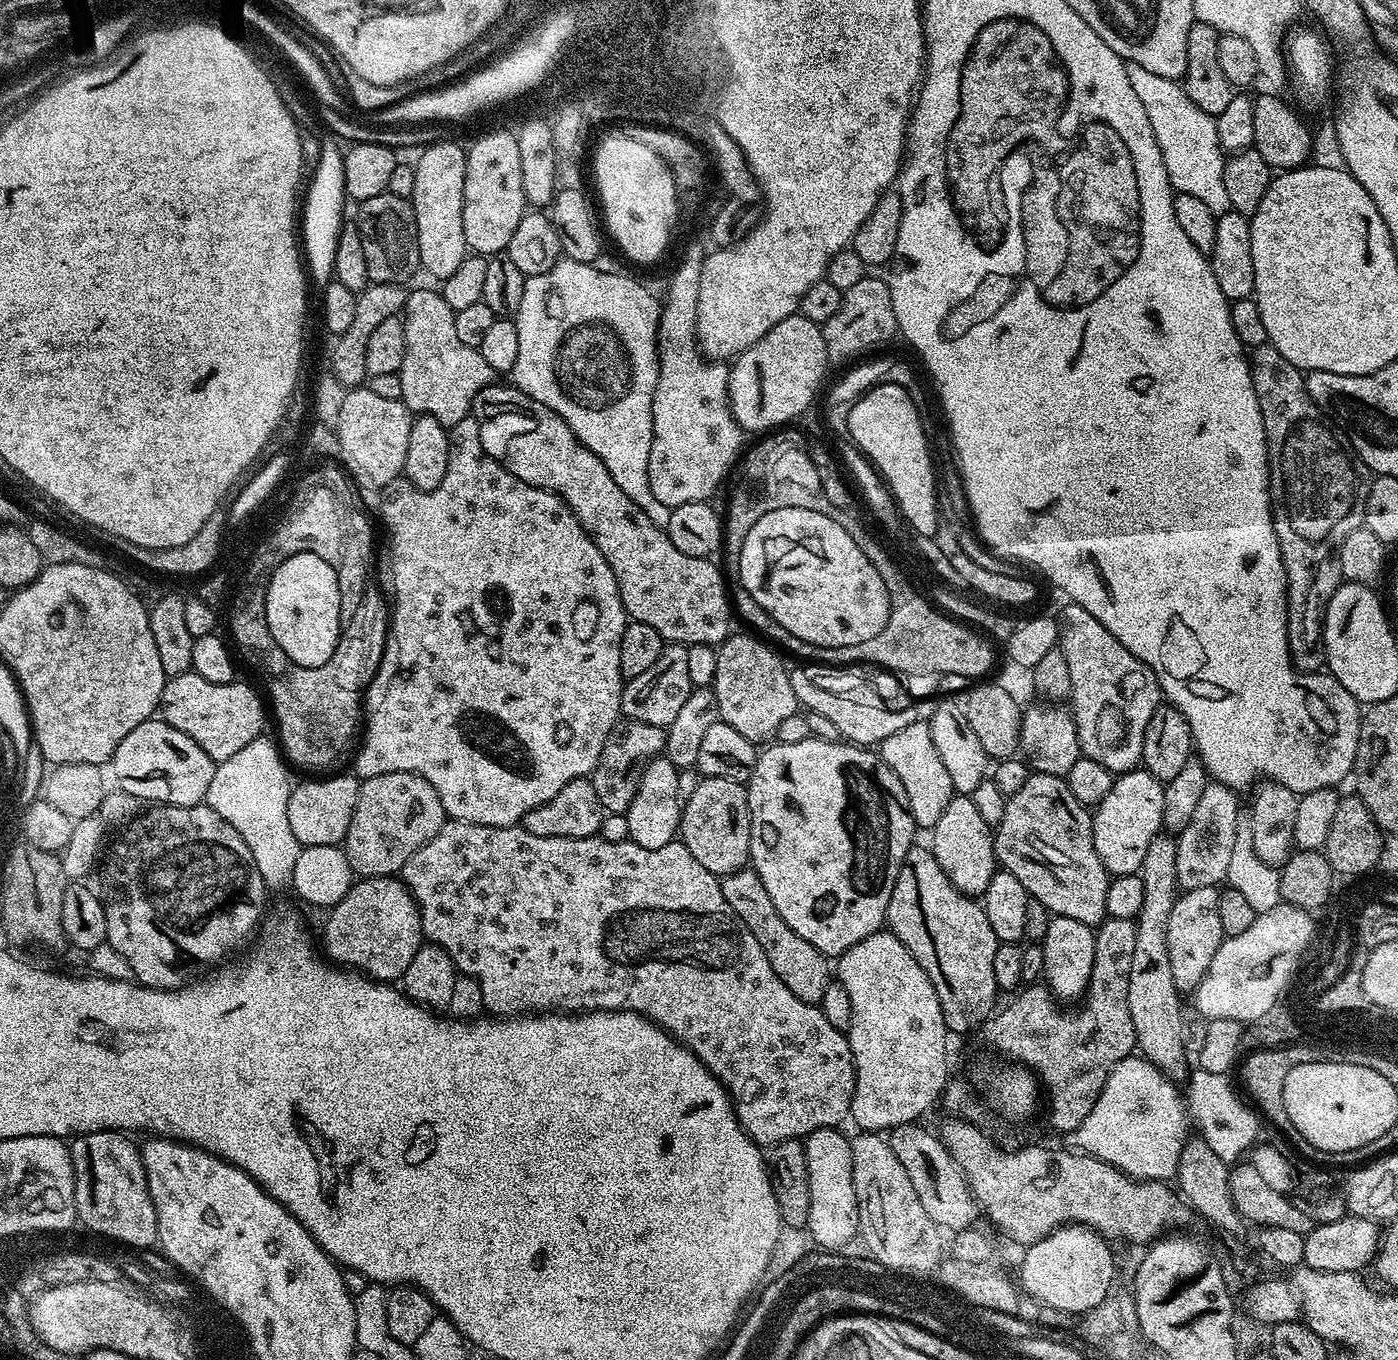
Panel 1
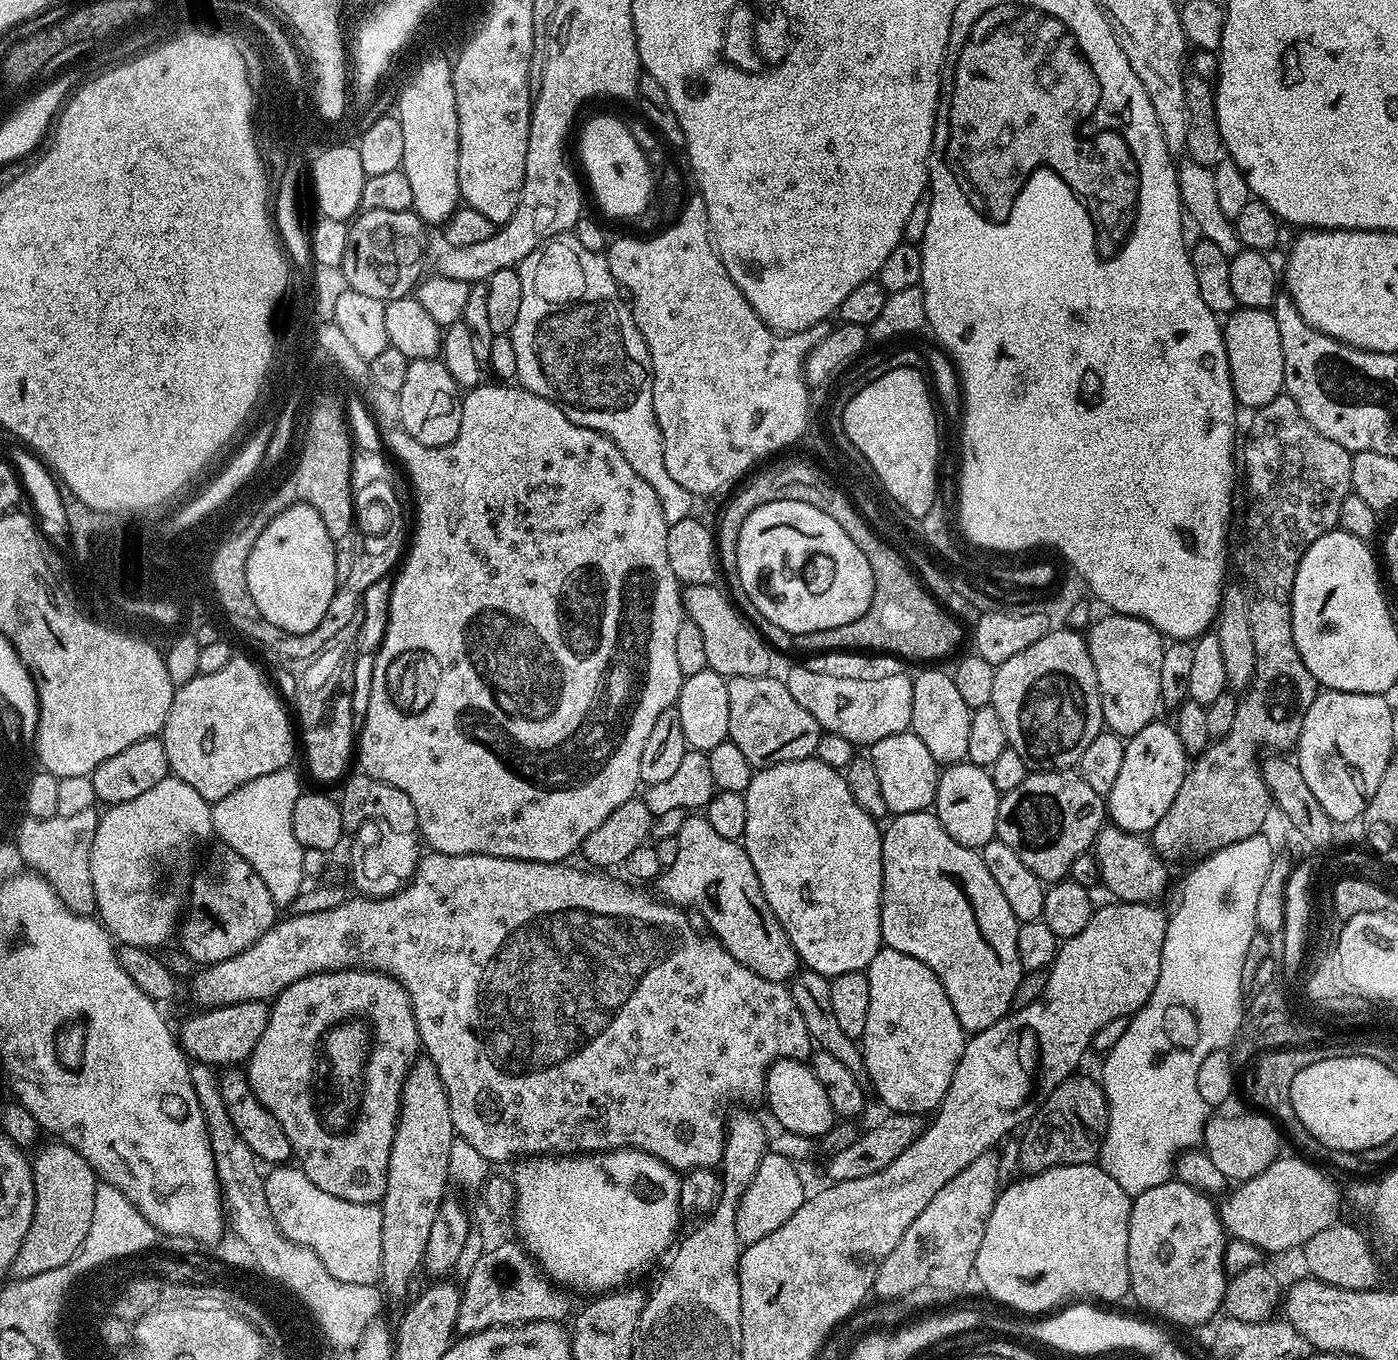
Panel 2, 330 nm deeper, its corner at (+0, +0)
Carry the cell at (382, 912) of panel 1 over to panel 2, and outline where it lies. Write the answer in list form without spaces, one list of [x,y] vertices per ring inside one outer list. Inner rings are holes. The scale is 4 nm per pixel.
[[[247,1000],[241,1004],[230,1004],[226,1008],[205,1011],[204,1016],[196,1016],[178,1028],[178,1043],[185,1053],[197,1064],[228,1064],[224,1066],[240,1066],[252,1055],[258,1038],[262,1038],[262,1030],[268,1025],[267,1007]]]

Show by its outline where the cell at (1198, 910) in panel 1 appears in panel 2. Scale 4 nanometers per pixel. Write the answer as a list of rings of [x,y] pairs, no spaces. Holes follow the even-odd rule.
[[[1105,826],[1096,835],[1094,855],[1100,867],[1099,883],[1117,892],[1117,897],[1133,904],[1159,901],[1168,880],[1168,868],[1164,865],[1167,863],[1143,835],[1125,834],[1115,826]]]

